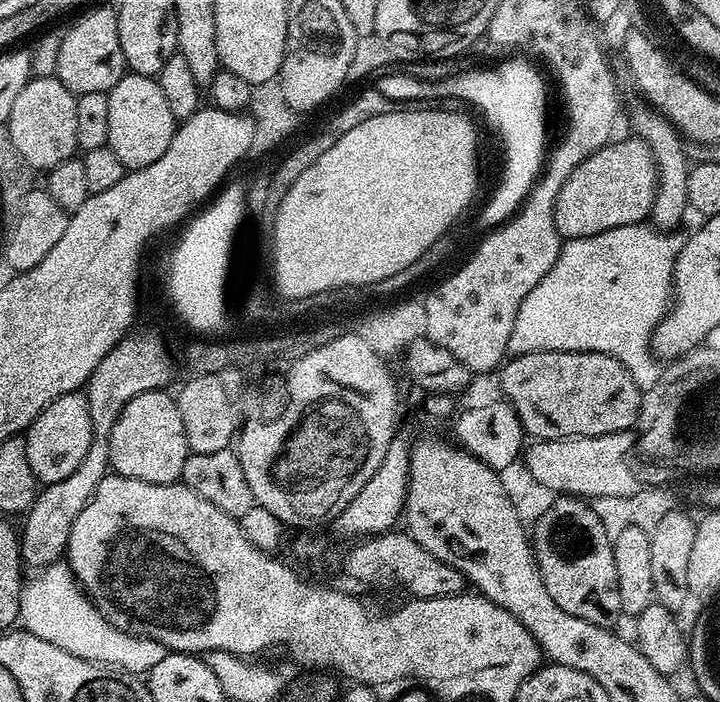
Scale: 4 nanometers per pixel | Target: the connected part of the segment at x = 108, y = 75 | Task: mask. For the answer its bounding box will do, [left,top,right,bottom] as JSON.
[54,8,126,94]

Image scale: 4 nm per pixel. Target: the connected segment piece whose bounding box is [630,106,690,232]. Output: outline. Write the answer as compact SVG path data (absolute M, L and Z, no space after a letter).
M648 106L636 109L631 118L630 124L639 139L644 139L649 145L656 161L657 185L656 194L652 204L651 221L659 231L673 231L688 212L688 170L689 161L682 148L683 139L676 127L655 109Z

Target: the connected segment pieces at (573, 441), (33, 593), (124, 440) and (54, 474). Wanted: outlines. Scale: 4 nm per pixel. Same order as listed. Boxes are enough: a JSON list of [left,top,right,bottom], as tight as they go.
[[522,430,642,501],[19,563,166,674],[108,390,190,484],[26,391,91,485]]

